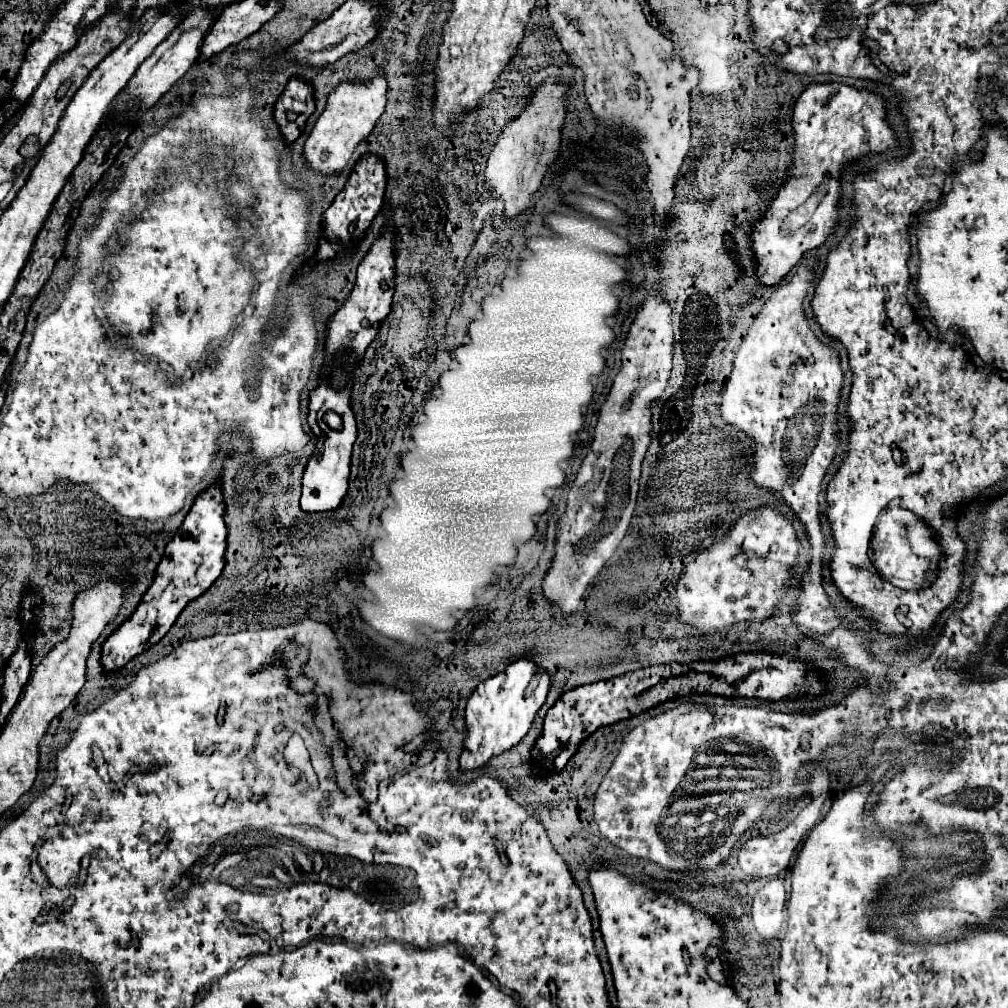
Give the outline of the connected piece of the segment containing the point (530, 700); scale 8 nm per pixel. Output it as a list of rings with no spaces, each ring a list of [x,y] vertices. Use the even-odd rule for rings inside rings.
[[[523,659],[511,663],[505,671],[489,677],[487,681],[481,681],[475,687],[475,691],[465,707],[465,739],[463,739],[463,751],[459,757],[459,769],[461,771],[477,769],[477,767],[485,765],[491,757],[497,757],[497,755],[509,751],[511,747],[515,747],[529,731],[537,709],[543,705],[543,701],[547,697],[547,691],[549,691],[549,675],[543,669],[539,669],[535,663],[523,661]]]

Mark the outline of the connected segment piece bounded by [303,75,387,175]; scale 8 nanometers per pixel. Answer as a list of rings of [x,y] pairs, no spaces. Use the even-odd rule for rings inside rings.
[[[377,75],[369,85],[353,85],[341,83],[327,99],[325,111],[319,115],[313,131],[309,133],[305,147],[303,147],[303,161],[305,165],[319,175],[333,175],[345,169],[347,161],[351,159],[355,147],[367,139],[375,121],[385,111],[387,103],[387,81],[383,75]]]

